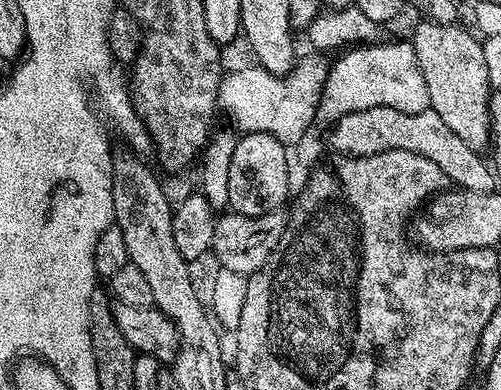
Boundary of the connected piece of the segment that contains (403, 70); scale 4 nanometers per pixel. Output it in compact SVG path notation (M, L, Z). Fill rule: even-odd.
M407 40L397 44L372 44L369 48L352 48L345 56L331 61L324 93L320 99L319 119L341 120L346 114L390 106L406 114L429 111L430 94L426 94L426 78L418 66L414 46Z

